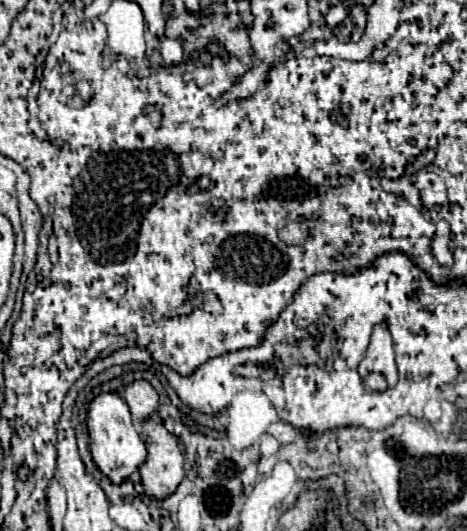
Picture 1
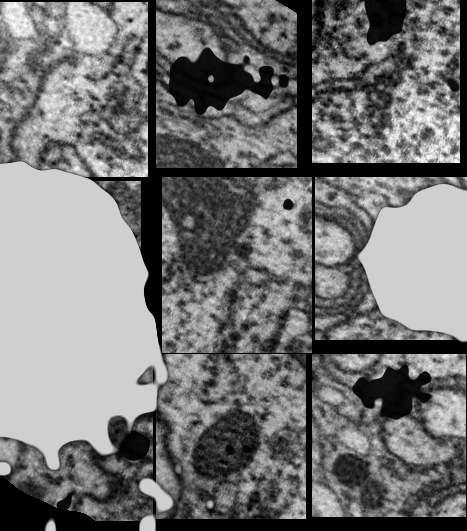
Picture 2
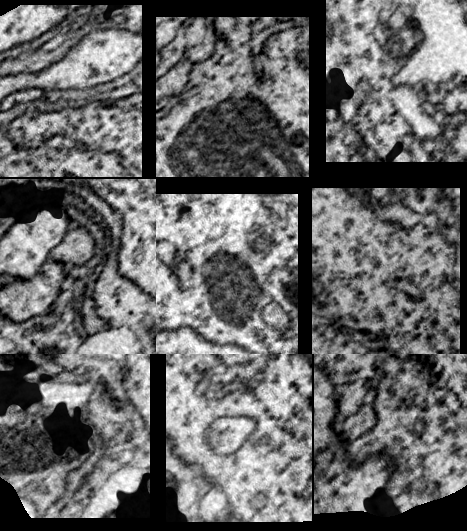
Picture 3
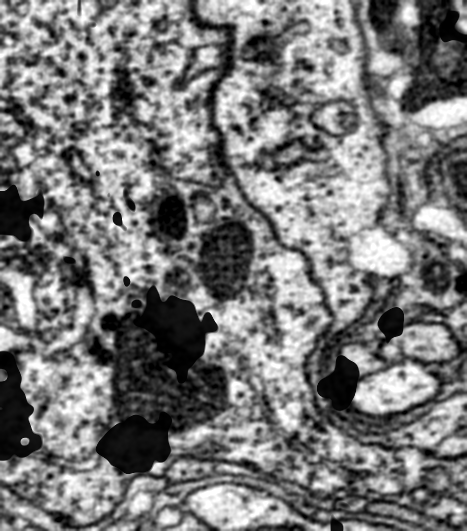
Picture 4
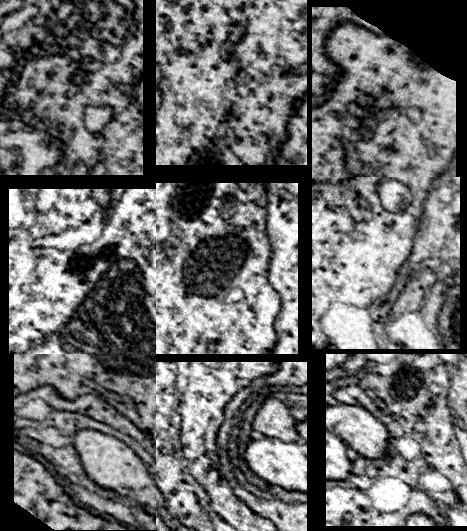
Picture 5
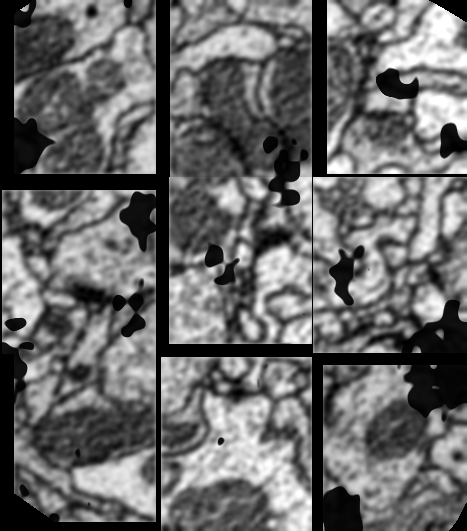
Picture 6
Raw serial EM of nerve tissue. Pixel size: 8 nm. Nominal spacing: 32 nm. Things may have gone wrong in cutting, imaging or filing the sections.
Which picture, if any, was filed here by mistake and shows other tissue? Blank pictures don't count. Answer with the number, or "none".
6

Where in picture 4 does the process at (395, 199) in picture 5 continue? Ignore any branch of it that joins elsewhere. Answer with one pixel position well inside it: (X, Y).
(338, 117)

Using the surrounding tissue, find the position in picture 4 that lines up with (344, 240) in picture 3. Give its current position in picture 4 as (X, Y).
(113, 238)

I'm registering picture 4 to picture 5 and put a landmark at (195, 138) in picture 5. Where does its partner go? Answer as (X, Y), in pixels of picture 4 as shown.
(141, 190)

